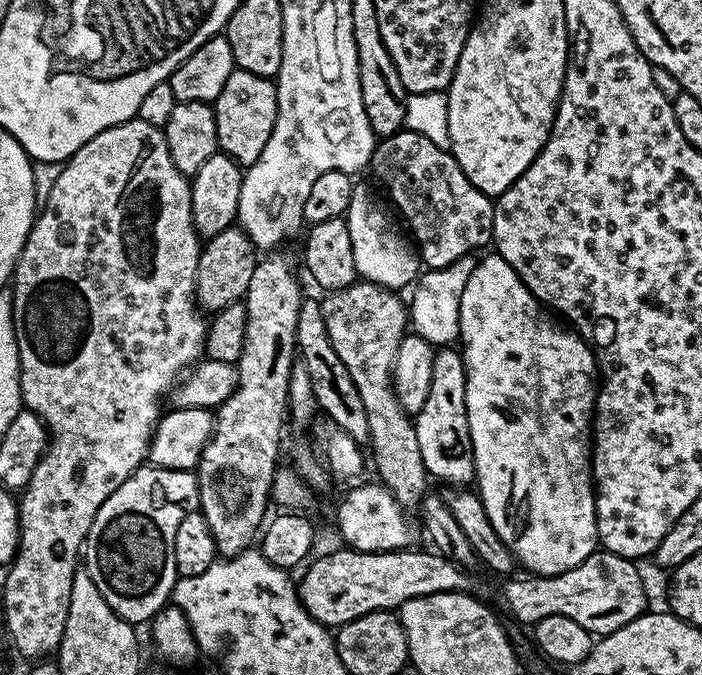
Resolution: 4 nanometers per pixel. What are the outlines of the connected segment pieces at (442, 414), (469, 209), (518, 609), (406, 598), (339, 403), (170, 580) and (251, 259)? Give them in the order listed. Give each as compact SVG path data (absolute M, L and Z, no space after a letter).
M444 346L434 358L434 370L430 370L430 398L426 398L426 406L414 417L418 446L422 446L422 462L426 466L429 477L441 480L444 486L468 486L473 483L476 474L476 463L472 453L472 439L468 425L466 410L466 370L464 358L455 347Z
M401 130L377 143L370 172L388 191L391 207L406 225L421 261L429 269L448 267L463 256L473 255L475 248L492 244L493 197L466 178L448 148L434 146L430 138L417 132Z
M597 550L578 566L557 576L516 574L505 579L504 604L520 624L535 626L542 618L561 616L578 622L578 626L594 638L609 636L614 630L622 630L622 626L634 622L634 618L643 616L649 607L648 592L636 568L639 567L633 561L618 554Z
M347 546L341 549L341 552L332 552L321 560L313 559L303 569L304 577L298 580L300 601L304 603L304 608L329 630L337 630L371 611L398 610L414 598L443 592L472 594L477 591L476 580L469 569L458 567L450 562L450 558L441 556L435 550L358 552Z
M301 299L298 310L298 326L296 327L296 350L299 363L306 366L306 374L310 374L310 390L314 390L316 407L325 412L327 419L342 429L354 442L364 446L369 443L368 423L366 422L366 406L362 406L362 394L358 394L358 386L354 386L354 378L350 378L350 370L338 358L334 345L330 343L330 334L326 334L326 318L322 318L320 300Z
M141 466L137 472L94 514L94 522L84 539L82 549L82 566L94 578L94 586L98 586L102 598L110 602L110 610L114 610L123 620L133 626L151 621L172 599L172 588L178 579L174 566L174 534L178 534L178 525L188 512L195 512L200 507L200 487L196 481L195 471L170 470L155 466Z
M238 226L222 230L222 234L214 234L203 241L200 250L200 265L196 275L196 303L205 313L215 314L231 304L241 303L250 286L250 277L254 274L254 266L258 259L258 249L246 233Z

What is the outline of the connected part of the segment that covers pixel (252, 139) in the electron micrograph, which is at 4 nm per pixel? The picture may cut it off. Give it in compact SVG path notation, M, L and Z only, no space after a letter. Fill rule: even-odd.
M236 68L230 78L226 78L226 86L222 86L222 94L218 94L214 107L219 151L234 158L234 162L246 170L251 164L258 162L258 154L262 154L266 142L270 142L278 110L275 83L269 77Z

